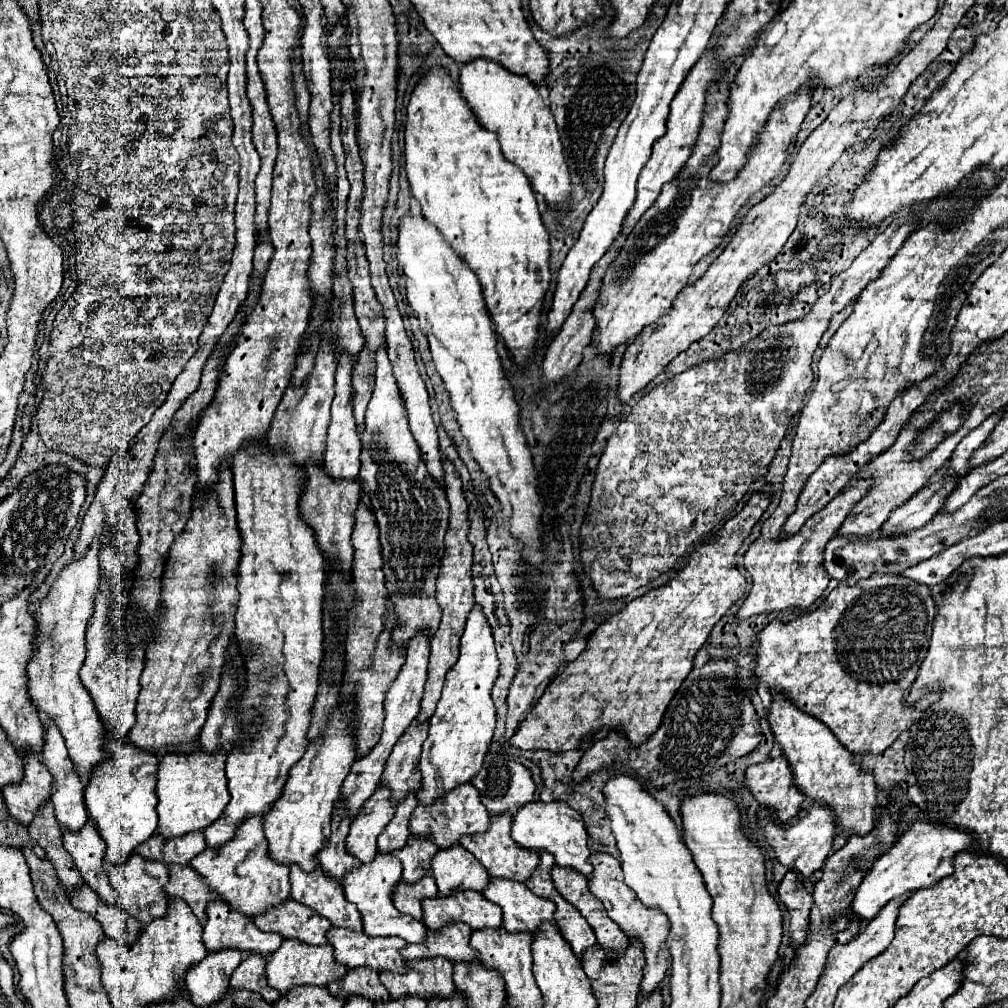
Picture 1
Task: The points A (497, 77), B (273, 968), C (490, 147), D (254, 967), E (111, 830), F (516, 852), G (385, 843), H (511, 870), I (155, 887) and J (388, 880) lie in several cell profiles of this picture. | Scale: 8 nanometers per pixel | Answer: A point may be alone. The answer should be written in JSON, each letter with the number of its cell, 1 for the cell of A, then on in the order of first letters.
{"A":1,"B":2,"C":3,"D":4,"E":5,"F":6,"G":7,"H":6,"I":8,"J":9}

